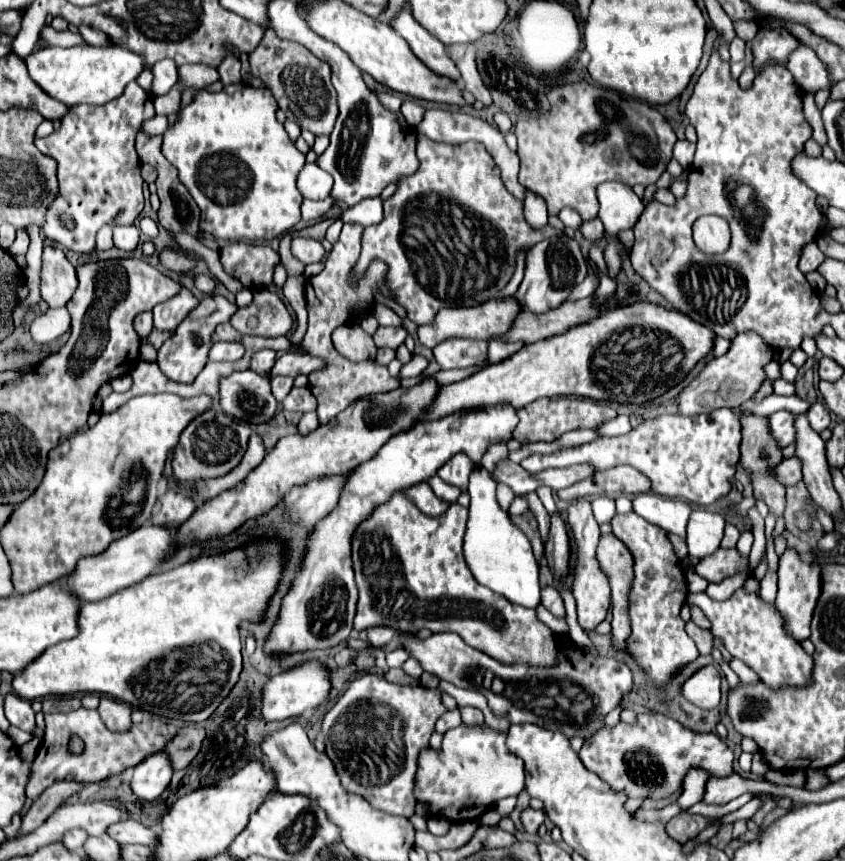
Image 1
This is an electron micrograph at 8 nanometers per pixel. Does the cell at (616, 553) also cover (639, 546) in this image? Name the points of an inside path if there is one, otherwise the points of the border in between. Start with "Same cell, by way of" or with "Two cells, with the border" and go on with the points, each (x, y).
Two cells, with the border (612, 534), (625, 543), (626, 548), (629, 548), (634, 557), (634, 581), (628, 600), (630, 632)

